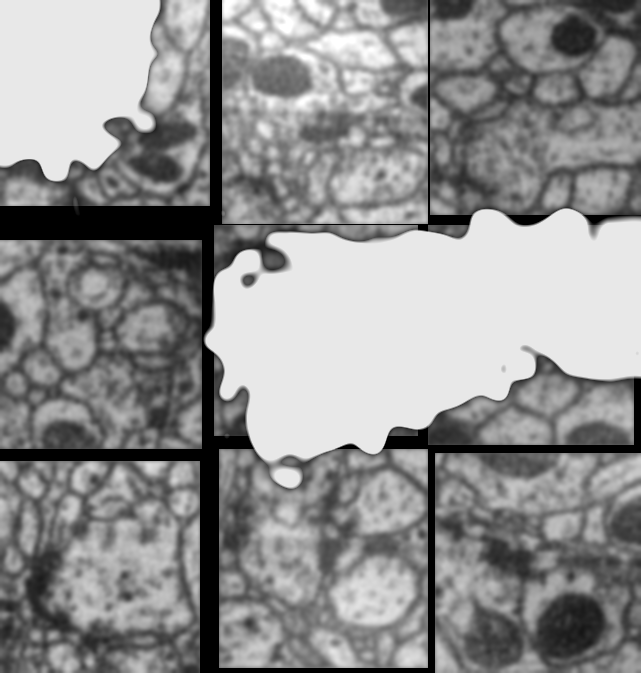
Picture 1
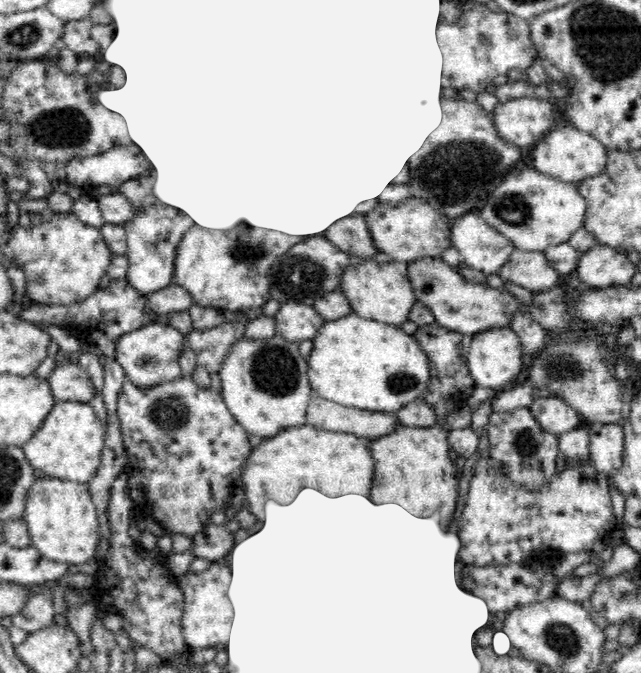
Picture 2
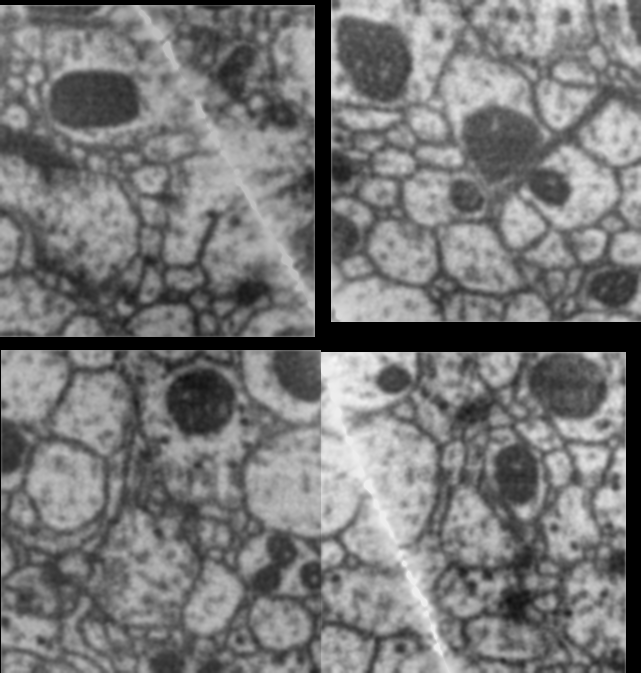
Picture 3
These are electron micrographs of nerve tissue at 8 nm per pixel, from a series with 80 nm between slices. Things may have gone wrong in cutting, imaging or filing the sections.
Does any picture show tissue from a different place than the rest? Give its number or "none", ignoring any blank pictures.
none

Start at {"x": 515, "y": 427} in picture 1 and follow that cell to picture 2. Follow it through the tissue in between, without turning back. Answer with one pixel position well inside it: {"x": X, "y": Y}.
{"x": 566, "y": 153}

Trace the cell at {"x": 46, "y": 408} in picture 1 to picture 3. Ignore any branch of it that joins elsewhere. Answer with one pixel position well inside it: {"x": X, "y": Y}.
{"x": 168, "y": 328}

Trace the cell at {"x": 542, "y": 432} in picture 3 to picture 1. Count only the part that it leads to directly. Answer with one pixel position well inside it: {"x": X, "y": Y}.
{"x": 88, "y": 473}

